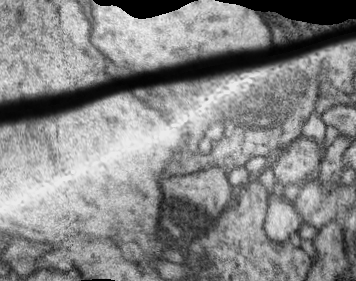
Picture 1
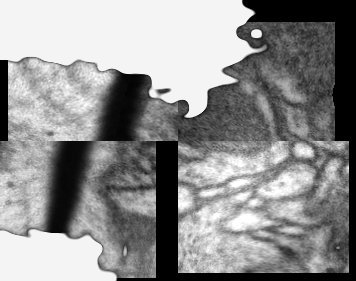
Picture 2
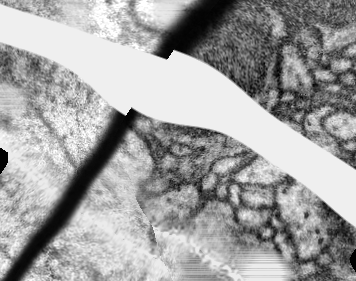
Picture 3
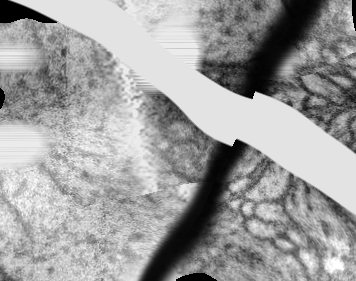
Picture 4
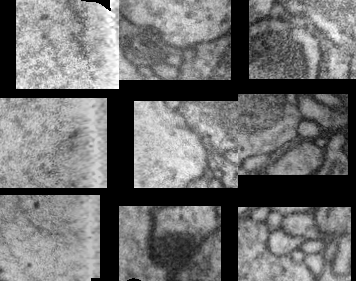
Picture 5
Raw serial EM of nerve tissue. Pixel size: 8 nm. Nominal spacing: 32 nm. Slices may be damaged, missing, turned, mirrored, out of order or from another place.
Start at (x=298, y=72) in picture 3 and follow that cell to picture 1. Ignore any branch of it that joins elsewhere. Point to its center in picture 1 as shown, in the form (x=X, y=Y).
(x=351, y=120)

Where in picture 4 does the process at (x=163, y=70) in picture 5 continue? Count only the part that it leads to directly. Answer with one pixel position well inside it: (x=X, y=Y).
(x=177, y=131)

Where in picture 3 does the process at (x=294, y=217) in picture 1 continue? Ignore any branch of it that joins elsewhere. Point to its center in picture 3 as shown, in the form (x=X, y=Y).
(x=251, y=218)

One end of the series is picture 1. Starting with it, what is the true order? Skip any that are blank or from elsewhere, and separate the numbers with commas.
1, 2, 5, 4, 3

